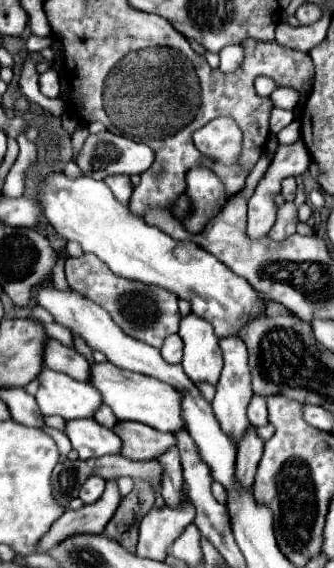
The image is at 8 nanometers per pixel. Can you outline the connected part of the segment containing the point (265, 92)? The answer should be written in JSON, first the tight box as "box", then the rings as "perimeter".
{"box":[255,77,277,97],"perimeter":[[[257,77],[257,79],[255,79],[255,91],[257,91],[261,97],[269,97],[275,87],[277,87],[277,85],[271,83],[271,79],[267,79],[267,77]]]}

